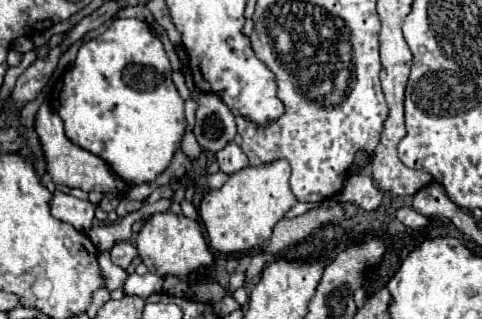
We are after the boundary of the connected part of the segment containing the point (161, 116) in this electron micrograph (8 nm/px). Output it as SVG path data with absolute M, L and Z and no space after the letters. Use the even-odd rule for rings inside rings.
M121 18L111 22L105 32L87 40L79 48L73 68L63 76L53 108L65 124L67 138L75 146L99 156L127 186L141 186L163 174L179 150L187 126L183 98L171 80L171 64L163 42L145 22L137 18Z

